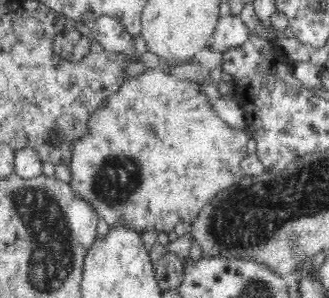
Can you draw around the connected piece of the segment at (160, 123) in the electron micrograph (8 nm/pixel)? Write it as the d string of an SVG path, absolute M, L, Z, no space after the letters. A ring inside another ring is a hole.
M148 67L140 76L124 80L87 118L85 130L72 148L69 185L108 226L118 217L124 217L138 232L148 229L169 233L174 230L176 220L186 225L192 223L216 194L245 176L239 164L247 154L250 133L228 126L216 114L212 99L203 90L206 85L180 80L161 68Z

